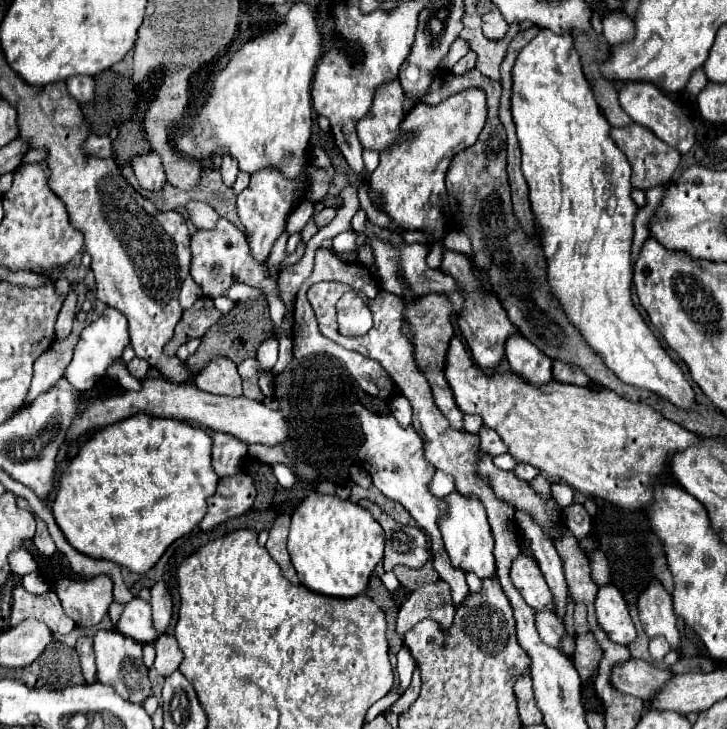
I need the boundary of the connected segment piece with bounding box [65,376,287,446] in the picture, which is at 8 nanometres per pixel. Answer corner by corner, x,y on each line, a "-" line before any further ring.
159,376
159,378
141,380
139,392
125,390
123,394
91,400
81,414
75,412
75,418
65,432
65,442
73,442
77,436
81,436
87,430
105,428
105,426
119,422
119,420
127,418
129,414
137,414
137,412
145,412
145,414
153,414
153,416
179,418
179,420
191,422
191,424
203,424
211,430
233,434
233,436
245,440
247,444
261,442
261,444
275,446
275,444
283,444
287,440
287,424
285,424
285,418
281,416
281,412
273,412
267,406
263,406
261,402
249,400
245,396
237,396
237,398
215,396
215,394
209,394
205,390
199,390
193,382
175,384
175,382

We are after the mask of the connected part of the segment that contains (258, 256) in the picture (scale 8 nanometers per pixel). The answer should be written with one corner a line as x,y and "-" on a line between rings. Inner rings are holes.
267,166
251,174
249,186
237,196
237,214
247,232
247,244
249,244
251,256
257,262
265,262
269,258
273,244
285,230
285,222
289,214
293,212
295,204
305,194
309,194
309,188
311,184
305,172
301,172
297,178
287,178
281,170
275,170
275,166

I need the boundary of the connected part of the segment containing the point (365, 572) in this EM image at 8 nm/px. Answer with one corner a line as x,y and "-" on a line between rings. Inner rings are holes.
311,492
291,516
289,556
303,586
317,594
351,598
363,594
367,580
383,558
383,528
369,510
339,496

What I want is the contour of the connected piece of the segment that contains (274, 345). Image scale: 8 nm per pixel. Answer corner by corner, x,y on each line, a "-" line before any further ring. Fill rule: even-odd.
275,336
267,338
261,342
259,350
257,350
257,360
263,368
273,368
277,362
277,352
279,352
279,340

